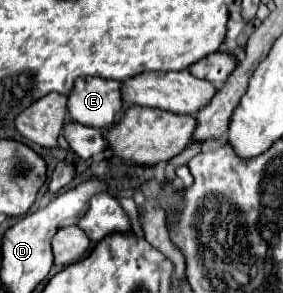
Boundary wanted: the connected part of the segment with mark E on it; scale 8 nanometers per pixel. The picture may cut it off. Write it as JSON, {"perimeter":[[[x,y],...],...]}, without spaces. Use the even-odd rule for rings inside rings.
{"perimeter":[[[86,77],[78,79],[68,97],[68,115],[88,127],[110,127],[122,111],[120,83],[112,79]]]}

